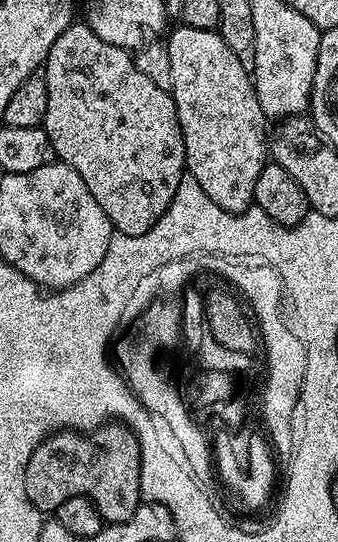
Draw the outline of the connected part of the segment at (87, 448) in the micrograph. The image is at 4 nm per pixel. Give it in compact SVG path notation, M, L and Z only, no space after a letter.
M105 428L104 431L92 430L85 434L79 430L57 430L47 436L30 454L30 462L26 466L26 498L41 514L52 514L66 498L86 497L98 510L104 524L121 524L134 515L134 510L142 502L140 494L140 462L142 447L134 442L122 428Z

